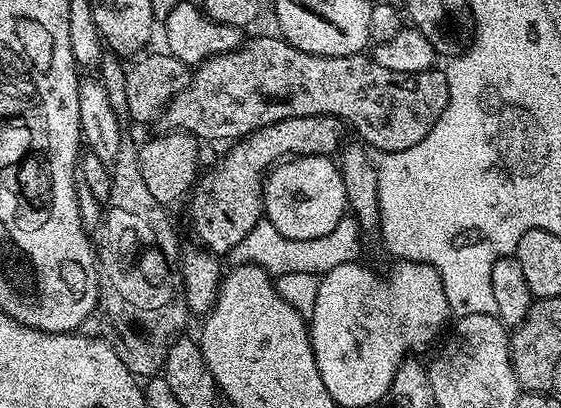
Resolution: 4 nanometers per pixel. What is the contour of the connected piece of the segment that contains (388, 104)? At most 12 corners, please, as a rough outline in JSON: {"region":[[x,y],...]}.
{"region":[[281,36],[194,67],[158,129],[204,143],[332,114],[372,151],[425,140],[442,69]]}

